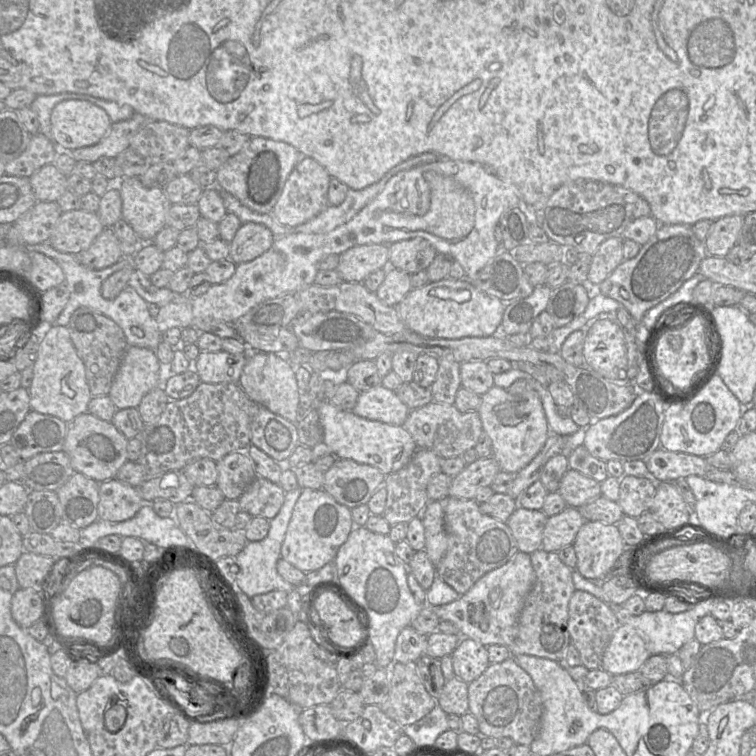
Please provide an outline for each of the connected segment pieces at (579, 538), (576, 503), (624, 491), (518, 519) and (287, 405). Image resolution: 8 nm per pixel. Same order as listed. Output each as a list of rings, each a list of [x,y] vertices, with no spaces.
[[[586,521],[573,542],[576,570],[586,579],[601,580],[626,549],[616,524]]]
[[[569,468],[560,481],[558,493],[567,506],[579,508],[601,496],[601,483]]]
[[[624,475],[620,479],[618,504],[624,515],[638,518],[649,511],[656,492],[656,482],[649,477]]]
[[[518,506],[506,524],[509,526],[520,552],[528,554],[542,548],[543,531],[548,517],[542,510]]]
[[[250,351],[238,383],[251,400],[294,424],[298,423],[300,394],[295,368],[285,356],[270,352]]]

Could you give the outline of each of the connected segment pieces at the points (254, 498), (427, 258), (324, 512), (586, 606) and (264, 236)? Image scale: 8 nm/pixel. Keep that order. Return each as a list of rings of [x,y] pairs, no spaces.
[[[257,476],[239,497],[240,510],[249,513],[252,517],[271,520],[280,511],[285,494],[279,484]]]
[[[415,237],[389,244],[389,267],[415,274],[425,270],[438,254],[424,238]]]
[[[304,488],[294,505],[281,557],[305,573],[318,570],[334,560],[353,528],[351,509],[339,504],[323,489]]]
[[[575,590],[568,606],[568,631],[571,643],[580,654],[582,665],[588,670],[601,668],[602,658],[607,645],[620,623],[610,605],[592,594]]]
[[[255,222],[243,223],[229,243],[229,259],[236,265],[250,262],[265,253],[274,240],[275,235],[265,225]]]

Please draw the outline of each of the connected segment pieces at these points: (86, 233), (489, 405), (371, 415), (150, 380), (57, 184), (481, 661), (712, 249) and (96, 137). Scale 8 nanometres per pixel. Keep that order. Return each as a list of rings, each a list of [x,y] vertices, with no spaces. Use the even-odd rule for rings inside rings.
[[[82,209],[62,212],[48,242],[62,253],[78,255],[105,229],[96,212]]]
[[[493,386],[481,396],[479,413],[484,432],[492,441],[492,456],[500,470],[518,473],[527,466],[543,448],[550,428],[538,393],[528,387],[521,394],[510,394],[506,389]]]
[[[381,384],[360,392],[352,412],[362,418],[391,425],[403,425],[410,409],[399,399],[395,391]]]
[[[128,346],[108,396],[117,410],[137,408],[142,398],[152,389],[159,387],[165,391],[169,374],[154,350]]]
[[[46,164],[29,177],[37,201],[56,201],[68,189],[68,176],[53,164]]]
[[[461,637],[451,654],[455,677],[470,683],[489,666],[487,647],[469,637]]]
[[[745,215],[724,216],[714,221],[704,242],[707,255],[725,257],[737,244]]]
[[[63,100],[51,112],[52,140],[61,151],[97,144],[112,122],[99,106],[87,100]]]

